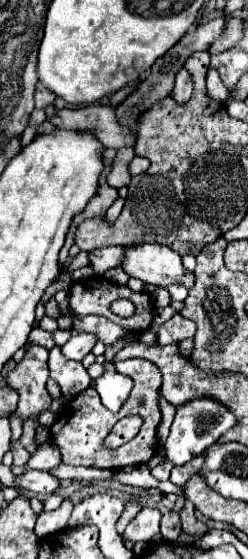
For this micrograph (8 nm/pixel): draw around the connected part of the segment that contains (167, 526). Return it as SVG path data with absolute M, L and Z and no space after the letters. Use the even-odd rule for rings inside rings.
M180 496L178 500L176 500L175 507L173 510L162 516L160 522L160 532L169 542L175 542L179 537L179 533L182 532L182 526L179 516L180 508L183 508L184 502L186 502L186 496Z

